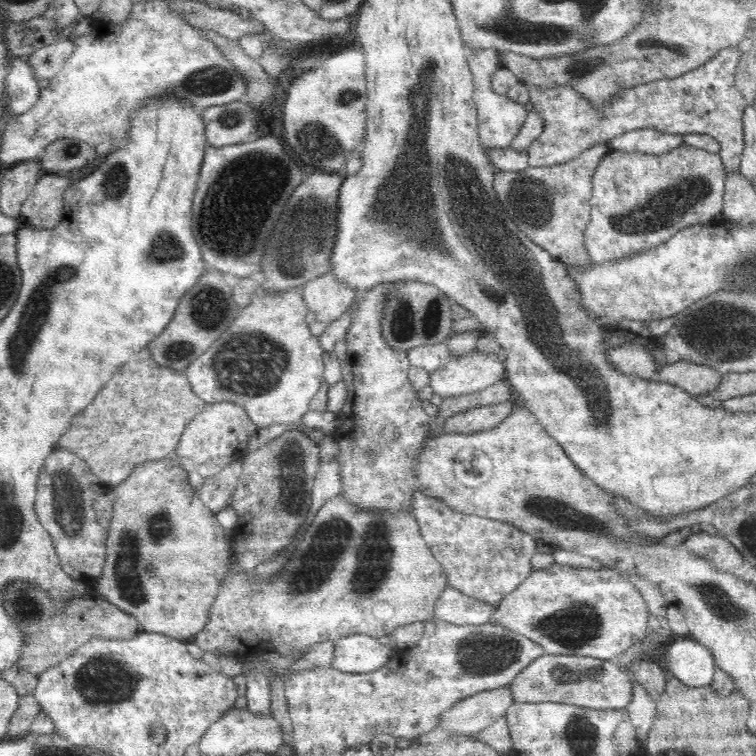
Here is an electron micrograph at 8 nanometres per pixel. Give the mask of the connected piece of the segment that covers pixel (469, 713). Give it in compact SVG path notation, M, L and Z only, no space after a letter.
M509 687L478 692L445 710L440 715L438 729L450 735L474 737L505 716L514 703Z

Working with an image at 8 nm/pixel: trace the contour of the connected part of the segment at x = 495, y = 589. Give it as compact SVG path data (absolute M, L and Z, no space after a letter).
M418 487L412 494L412 514L417 518L421 535L430 550L434 552L436 560L446 570L448 585L460 592L474 597L482 602L498 607L502 598L514 592L530 574L532 574L532 556L537 552L536 539L527 532L522 532L516 526L500 520L482 518L473 514L451 509L438 498L426 496Z

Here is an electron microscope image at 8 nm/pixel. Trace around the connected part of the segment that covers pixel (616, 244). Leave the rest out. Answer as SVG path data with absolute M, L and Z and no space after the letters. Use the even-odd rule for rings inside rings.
M684 144L666 154L644 154L614 150L606 154L592 176L591 218L584 231L584 247L592 262L618 262L634 254L644 254L662 245L679 230L712 221L723 212L726 171L718 153Z

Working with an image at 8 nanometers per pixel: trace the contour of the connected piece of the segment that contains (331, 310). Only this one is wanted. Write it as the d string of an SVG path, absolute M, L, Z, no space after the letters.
M332 272L308 282L302 288L305 303L315 313L318 323L330 324L341 318L352 308L355 299L354 289L340 283Z

